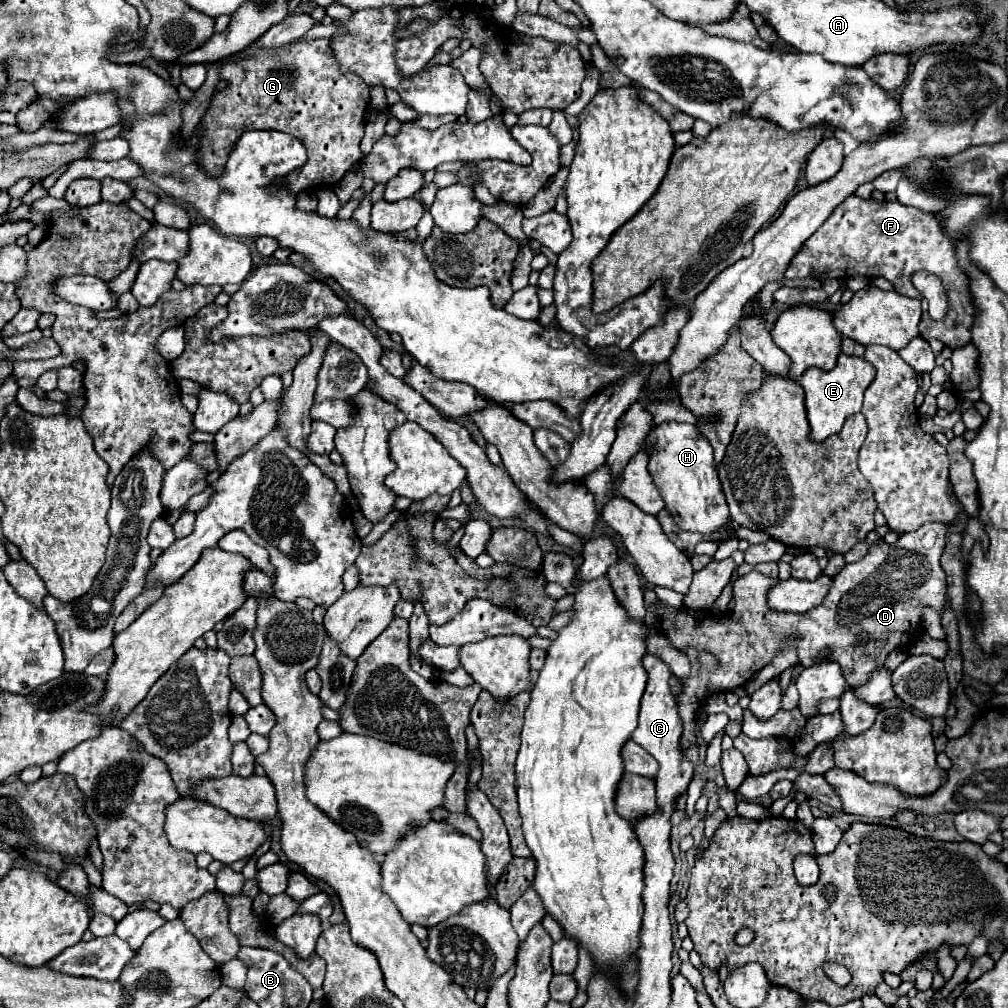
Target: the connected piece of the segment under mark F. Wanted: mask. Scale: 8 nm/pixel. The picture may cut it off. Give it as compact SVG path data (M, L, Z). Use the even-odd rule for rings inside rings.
M849 195L841 205L837 205L835 215L825 221L825 227L819 227L801 251L793 257L785 279L813 277L819 281L825 279L845 279L853 275L863 277L885 277L895 285L895 291L907 297L921 299L921 293L913 287L911 275L915 271L929 271L941 277L949 293L949 313L943 321L933 321L923 307L923 319L919 323L919 333L923 339L941 339L951 349L963 347L971 341L969 327L975 319L975 303L969 291L969 277L957 267L955 247L941 231L937 219L925 211L919 211L899 201L875 201Z

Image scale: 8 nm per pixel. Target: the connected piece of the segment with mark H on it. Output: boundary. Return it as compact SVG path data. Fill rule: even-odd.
M661 423L657 425L649 439L657 447L649 457L649 473L665 501L665 509L671 513L679 529L709 535L711 541L721 543L725 539L735 539L737 531L731 527L729 507L723 495L723 487L713 463L713 449L705 437L699 435L699 429L689 423Z

